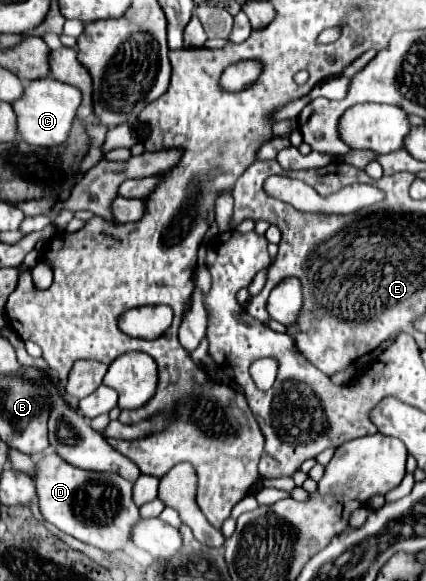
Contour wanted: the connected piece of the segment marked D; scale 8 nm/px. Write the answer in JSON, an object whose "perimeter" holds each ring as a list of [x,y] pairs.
{"perimeter":[[[47,453],[35,463],[35,487],[39,497],[39,509],[45,521],[59,531],[77,537],[83,543],[95,545],[103,551],[121,549],[131,535],[135,519],[139,519],[139,507],[133,503],[133,483],[115,473],[95,473],[73,467],[57,453]]]}

